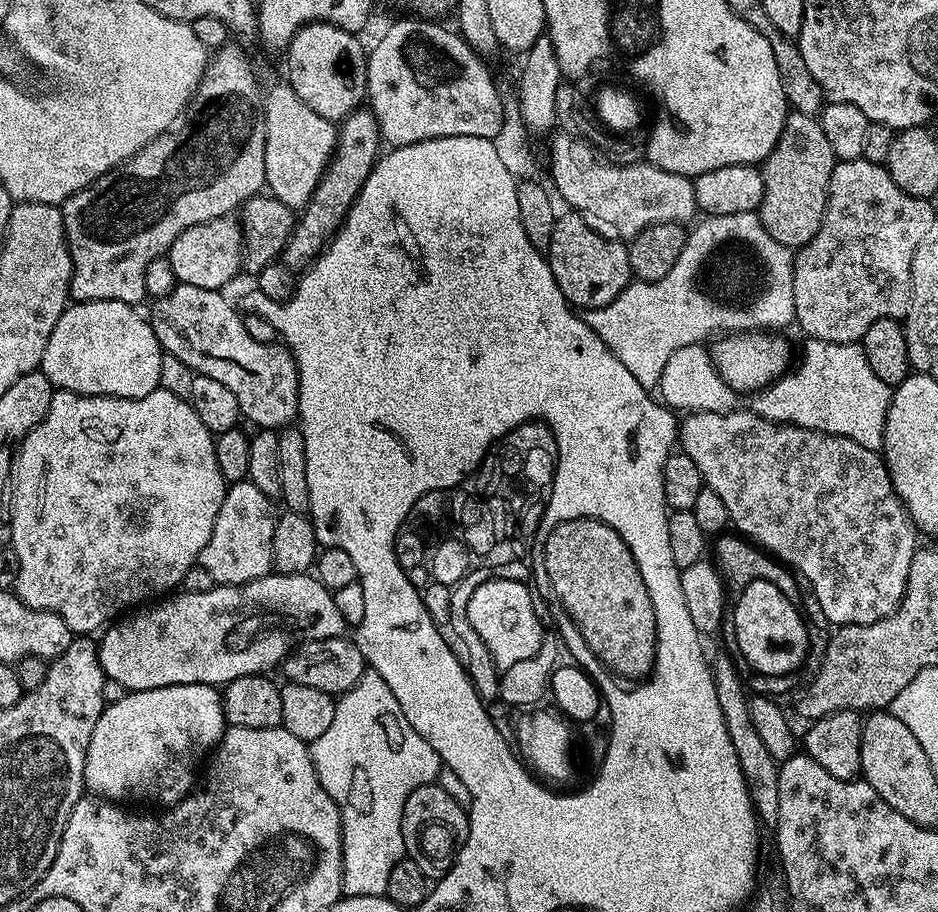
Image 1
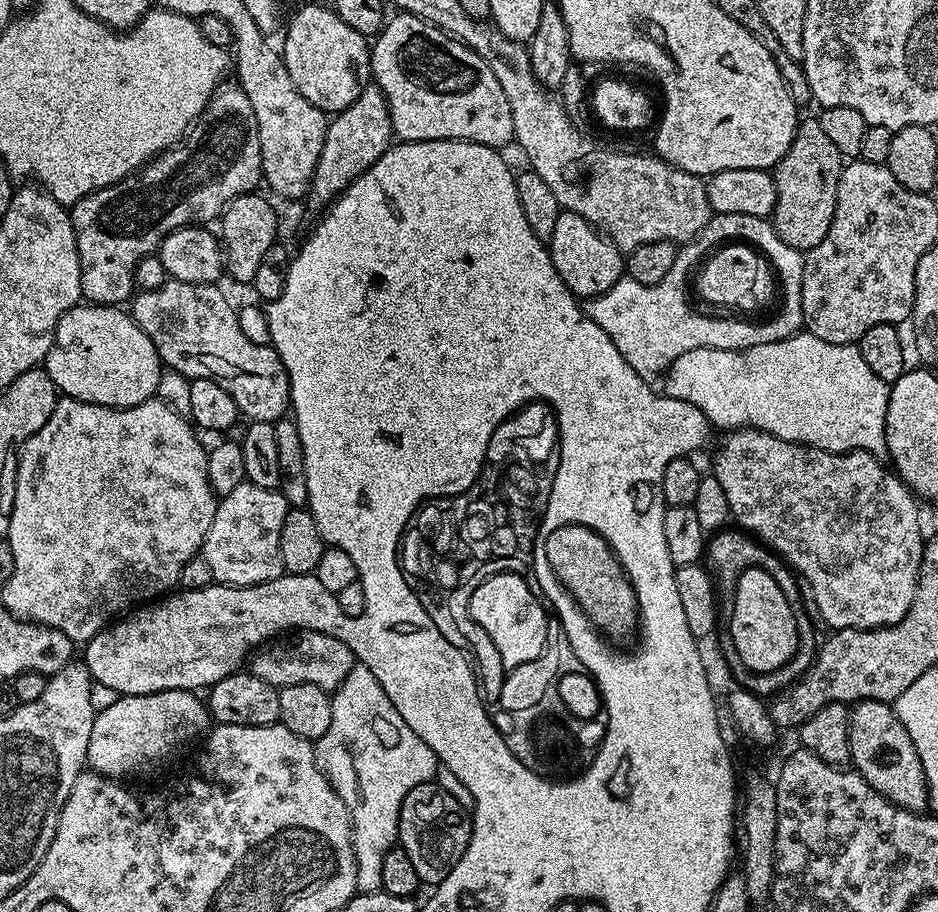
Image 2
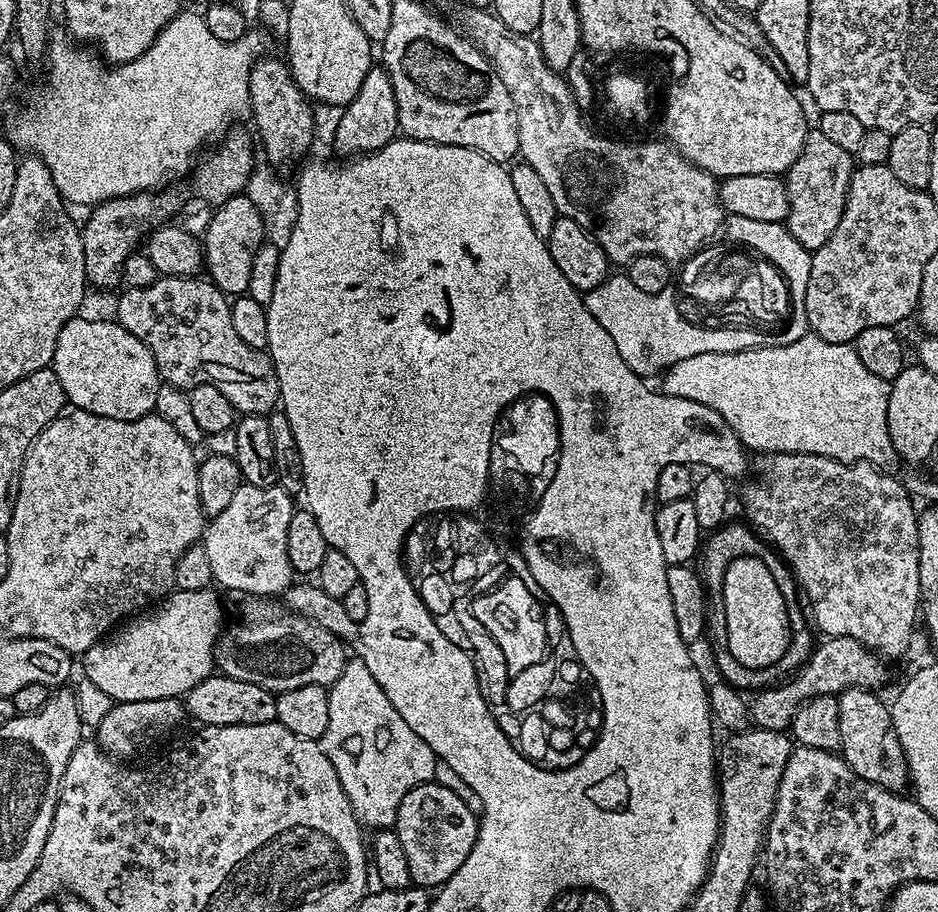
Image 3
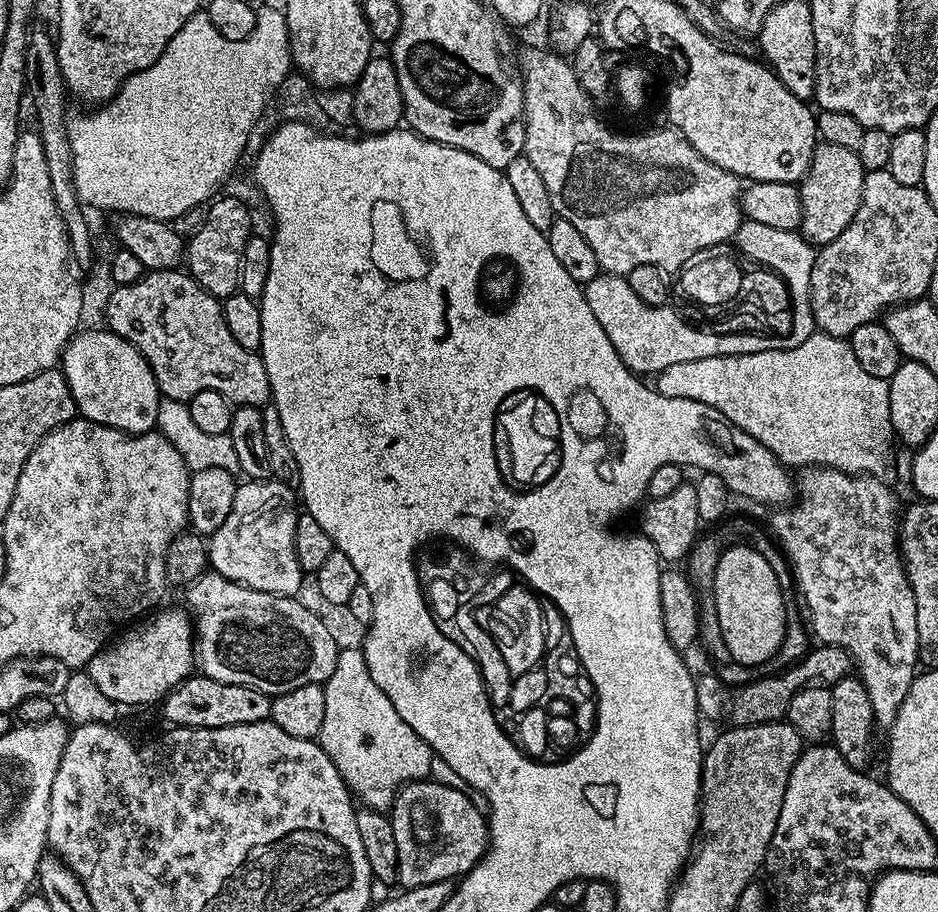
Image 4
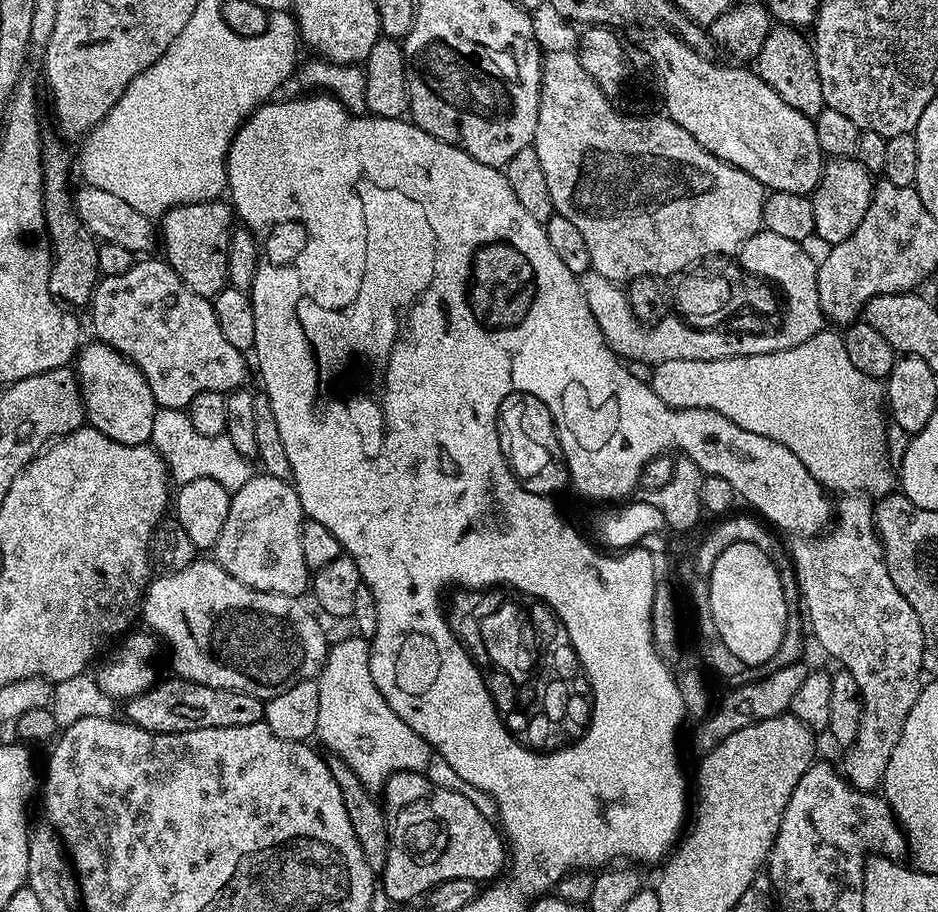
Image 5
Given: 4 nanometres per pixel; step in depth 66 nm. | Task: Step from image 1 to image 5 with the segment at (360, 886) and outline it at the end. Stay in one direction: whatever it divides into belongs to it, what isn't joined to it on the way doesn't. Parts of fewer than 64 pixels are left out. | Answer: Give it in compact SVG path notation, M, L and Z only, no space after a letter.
M359 634L351 635L327 649L324 668L318 674L316 736L333 755L344 759L369 790L380 790L396 772L424 772L430 745L390 710L370 674L369 641Z

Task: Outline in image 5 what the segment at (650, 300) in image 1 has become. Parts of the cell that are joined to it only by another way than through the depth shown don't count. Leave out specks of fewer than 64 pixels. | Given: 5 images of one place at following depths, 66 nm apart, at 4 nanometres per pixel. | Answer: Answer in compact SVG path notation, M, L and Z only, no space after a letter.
M767 230L755 232L738 249L738 263L751 276L759 276L775 286L784 298L782 319L775 330L767 332L733 332L731 330L709 330L692 328L675 314L665 314L657 324L645 326L632 312L628 304L628 293L619 283L606 279L591 270L578 278L582 298L602 330L602 338L612 347L612 351L625 361L641 360L647 366L662 362L689 360L690 362L710 362L731 356L753 356L754 354L774 354L809 340L815 332L825 327L826 317L820 311L816 268L812 256L797 241L782 238Z

